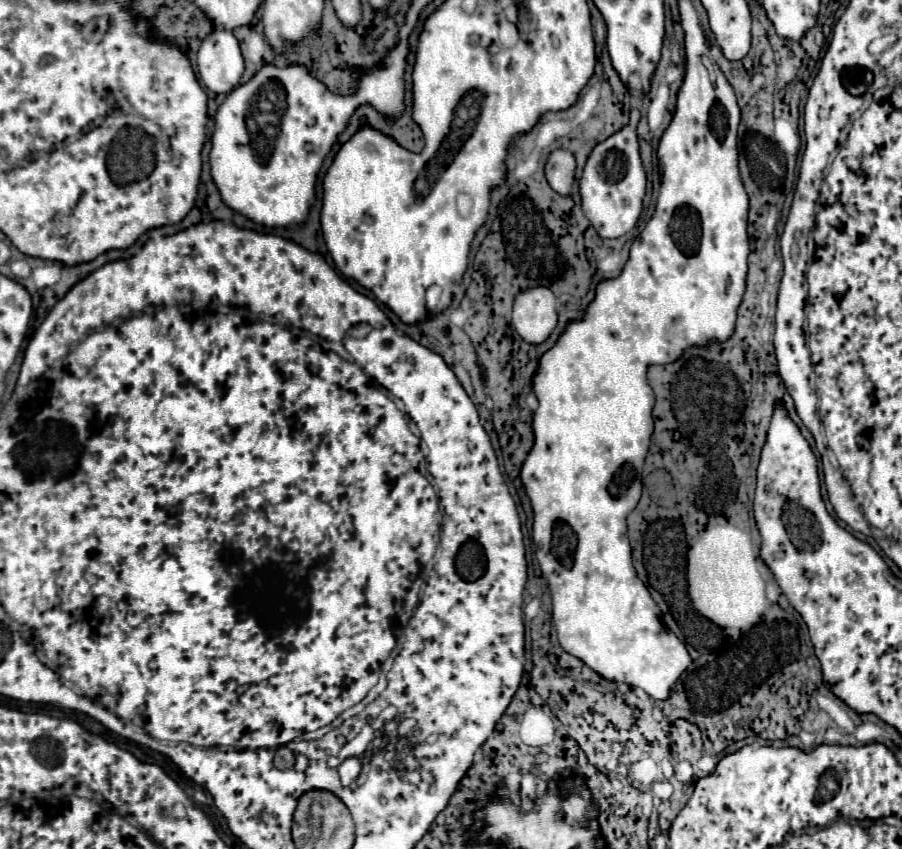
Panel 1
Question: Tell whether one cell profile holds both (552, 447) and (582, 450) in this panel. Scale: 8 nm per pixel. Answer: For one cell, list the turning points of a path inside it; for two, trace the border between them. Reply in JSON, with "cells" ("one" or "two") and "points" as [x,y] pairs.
{"cells":"one","points":[[566,453]]}

